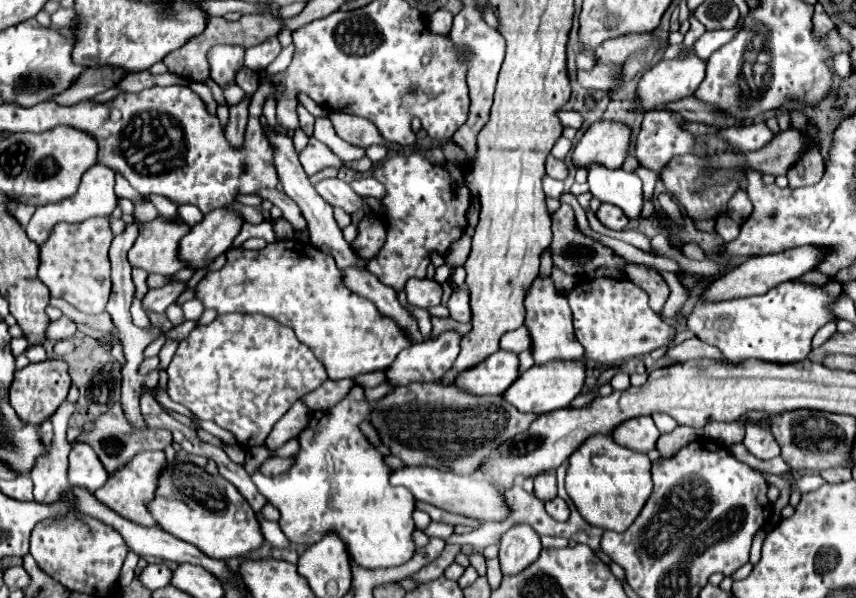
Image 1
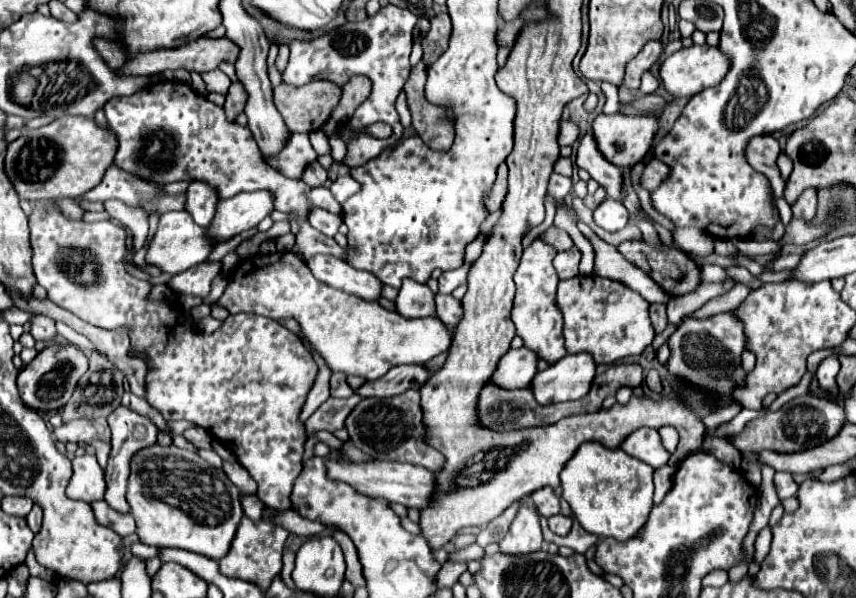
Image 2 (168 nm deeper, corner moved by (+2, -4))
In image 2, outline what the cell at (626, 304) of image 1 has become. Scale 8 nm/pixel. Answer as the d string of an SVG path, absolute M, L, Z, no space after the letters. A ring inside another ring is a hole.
M578 275L560 281L556 299L564 315L564 339L568 353L590 353L596 365L610 365L618 359L640 355L656 337L648 317L650 303L624 283L598 275Z

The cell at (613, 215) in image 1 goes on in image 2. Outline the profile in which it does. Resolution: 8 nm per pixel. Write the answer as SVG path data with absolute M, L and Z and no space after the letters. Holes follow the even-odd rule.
M604 199L594 209L594 221L598 227L606 231L620 231L628 223L628 211L622 203L614 203L612 199Z

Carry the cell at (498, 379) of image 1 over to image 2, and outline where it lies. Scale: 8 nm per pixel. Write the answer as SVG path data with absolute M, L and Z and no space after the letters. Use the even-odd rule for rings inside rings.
M526 347L510 349L500 359L488 383L500 389L520 389L530 385L530 379L534 377L534 373L536 373L536 355Z

